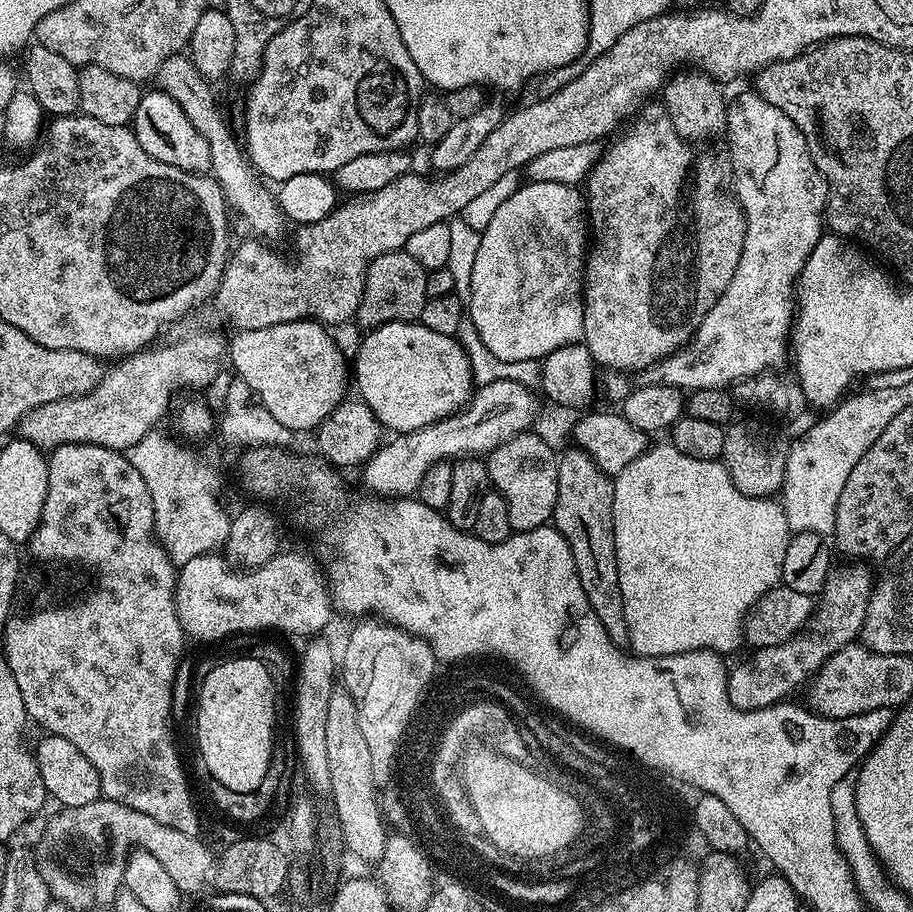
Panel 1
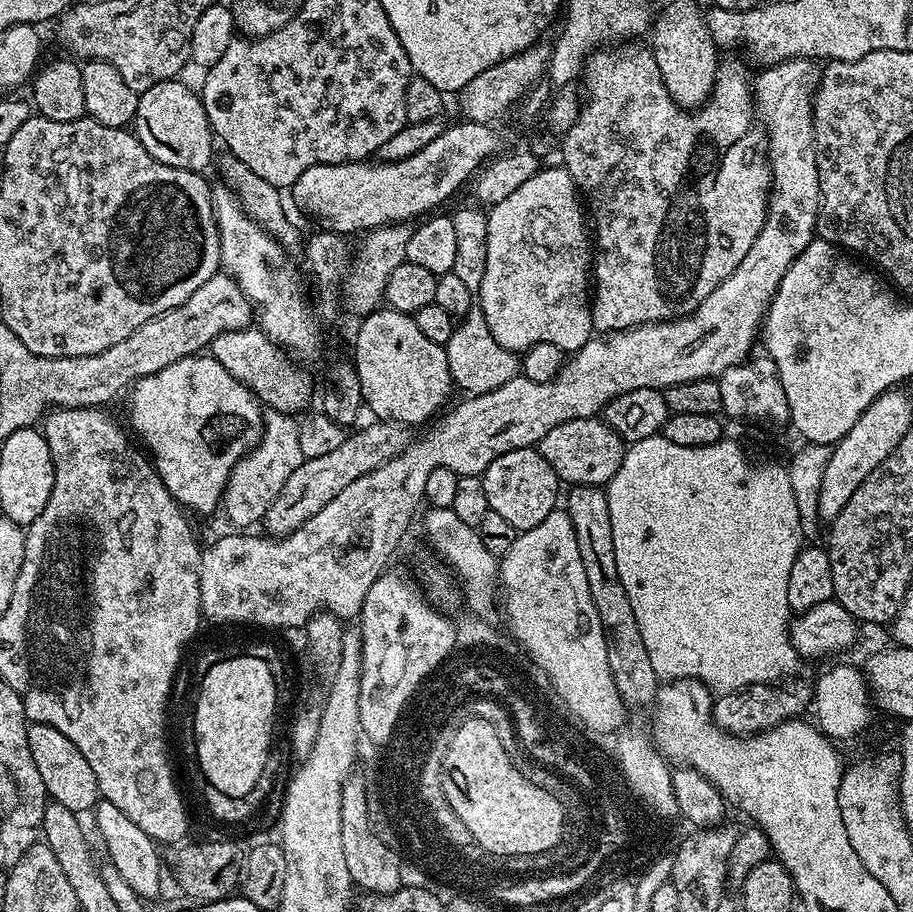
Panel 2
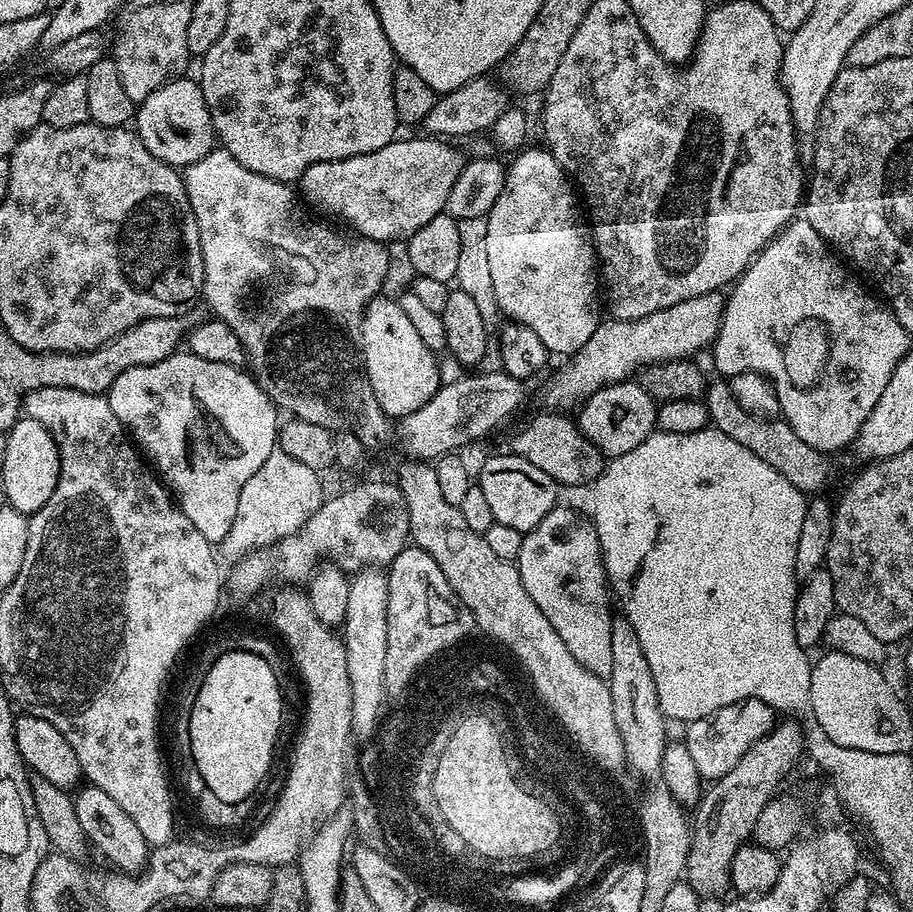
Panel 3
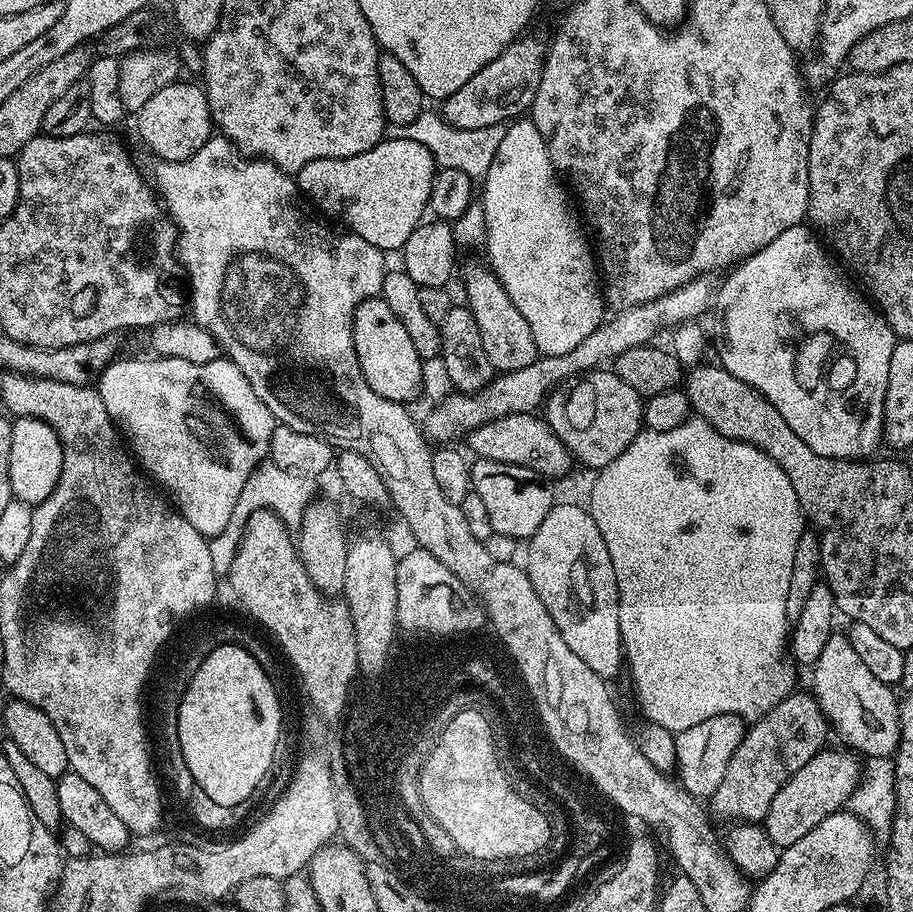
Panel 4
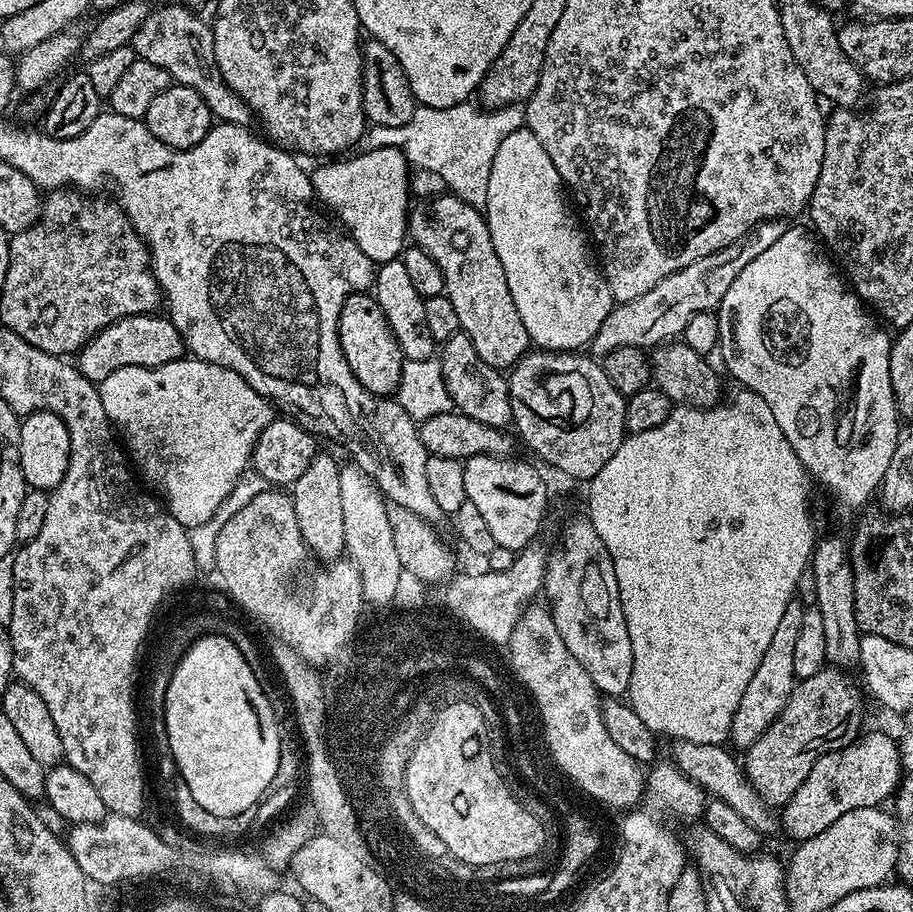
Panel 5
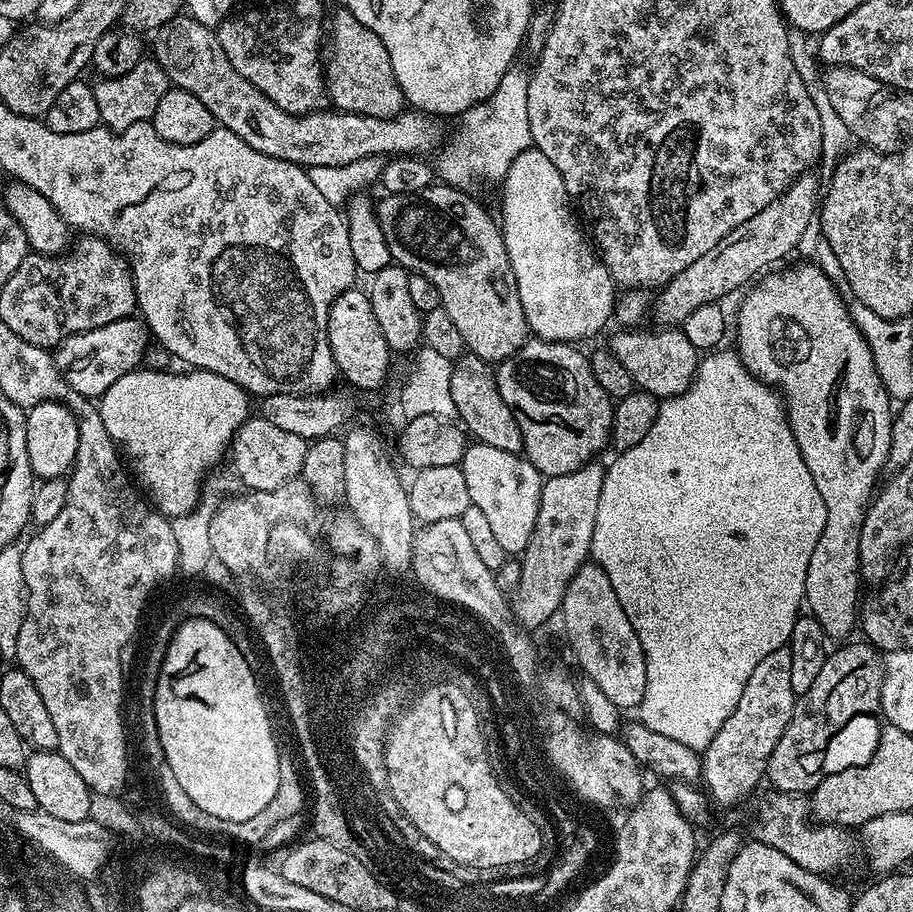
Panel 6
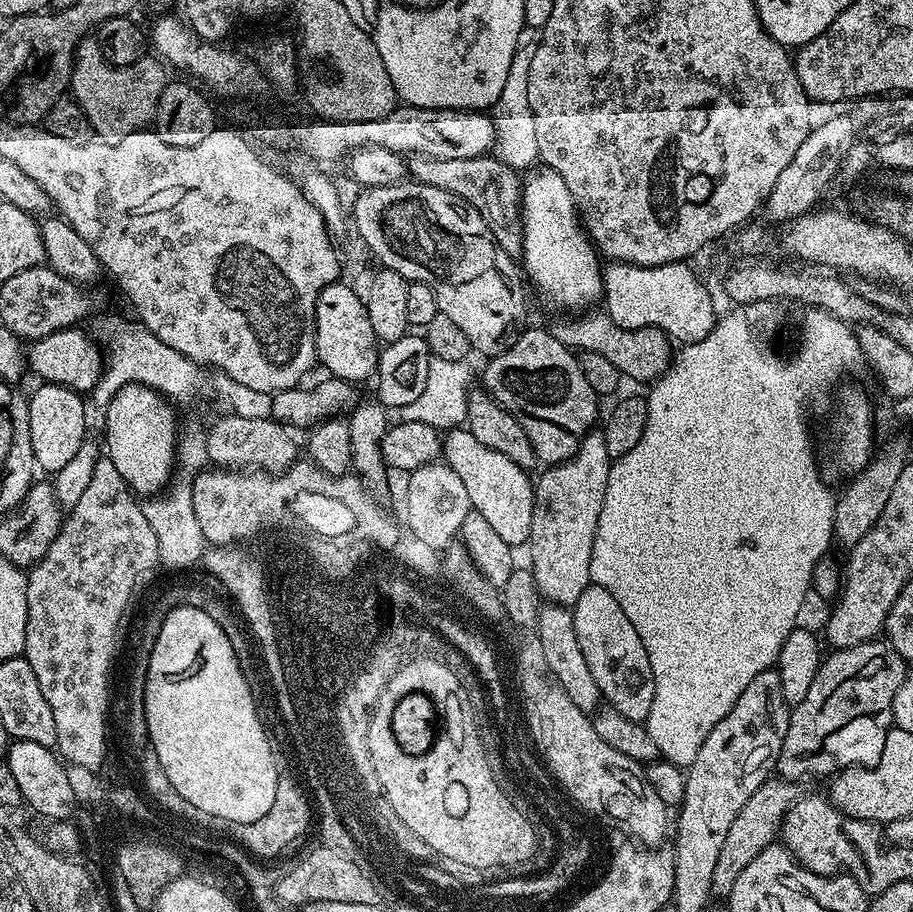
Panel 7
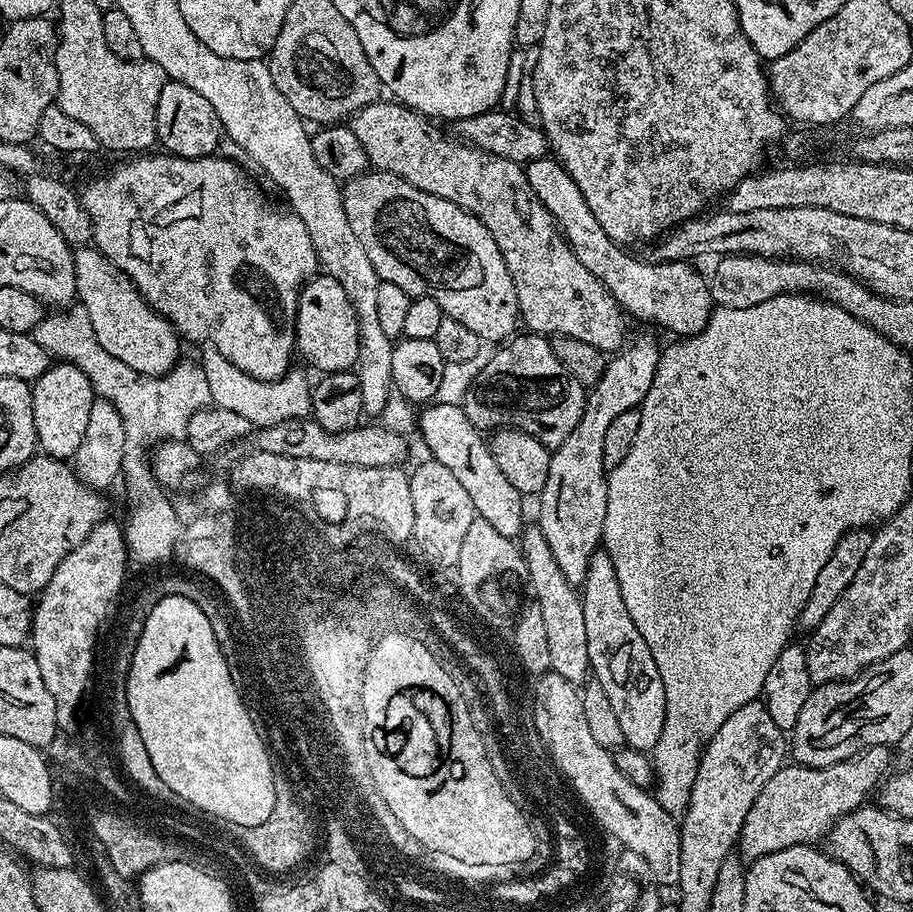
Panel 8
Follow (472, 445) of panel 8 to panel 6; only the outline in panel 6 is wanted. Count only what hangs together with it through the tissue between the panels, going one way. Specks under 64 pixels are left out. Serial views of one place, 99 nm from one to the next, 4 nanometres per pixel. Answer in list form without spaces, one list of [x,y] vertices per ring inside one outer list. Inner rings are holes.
[[[479,442],[465,447],[458,467],[466,478],[466,490],[470,490],[472,504],[482,510],[502,550],[509,554],[524,553],[538,518],[538,502],[544,485],[540,471],[523,455]]]

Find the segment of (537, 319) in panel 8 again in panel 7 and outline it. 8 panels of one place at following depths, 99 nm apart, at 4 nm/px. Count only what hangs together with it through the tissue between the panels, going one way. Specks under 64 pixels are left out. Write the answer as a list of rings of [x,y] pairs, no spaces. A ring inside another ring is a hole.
[[[413,156],[407,161],[408,171],[411,179],[417,184],[426,184],[432,187],[444,189],[460,197],[464,201],[470,202],[482,214],[482,218],[488,224],[488,229],[492,231],[492,237],[500,243],[500,248],[506,250],[508,255],[516,258],[522,252],[522,229],[520,227],[520,189],[522,180],[519,173],[498,160],[494,156],[476,156],[474,159],[456,160],[432,160],[425,156]],[[589,311],[575,318],[564,318],[561,324],[551,325],[551,332],[558,342],[573,350],[602,354],[618,366],[621,377],[632,380],[655,382],[671,367],[674,359],[674,344],[660,328],[623,328],[608,317],[607,311]]]

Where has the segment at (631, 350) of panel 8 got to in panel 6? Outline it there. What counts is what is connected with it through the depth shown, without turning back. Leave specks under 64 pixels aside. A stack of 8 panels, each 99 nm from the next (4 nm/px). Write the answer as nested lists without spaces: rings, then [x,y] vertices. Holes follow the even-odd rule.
[[[593,462],[570,474],[558,474],[544,480],[534,534],[522,553],[520,574],[544,574],[544,580],[572,581],[592,550],[594,518],[598,514],[598,494],[602,494],[604,470],[603,463]]]

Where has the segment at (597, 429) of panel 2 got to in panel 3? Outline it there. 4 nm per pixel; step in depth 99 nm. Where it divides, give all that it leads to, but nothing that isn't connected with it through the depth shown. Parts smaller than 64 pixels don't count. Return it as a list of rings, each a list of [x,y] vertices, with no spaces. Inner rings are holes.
[[[544,410],[541,416],[528,420],[524,428],[520,428],[512,436],[511,455],[526,458],[538,470],[550,474],[557,485],[585,484],[591,485],[596,477],[604,471],[606,458],[581,434],[579,427],[567,420],[567,415],[557,414],[552,410]]]

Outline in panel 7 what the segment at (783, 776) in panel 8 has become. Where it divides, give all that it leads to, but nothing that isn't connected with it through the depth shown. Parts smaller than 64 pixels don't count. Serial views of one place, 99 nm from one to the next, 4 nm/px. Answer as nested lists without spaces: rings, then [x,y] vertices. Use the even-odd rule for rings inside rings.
[[[769,778],[765,780],[754,794],[750,794],[750,802],[738,810],[738,818],[726,830],[726,842],[722,842],[722,850],[718,850],[718,862],[714,866],[714,878],[712,879],[712,892],[727,894],[732,891],[732,883],[738,878],[738,874],[751,862],[752,857],[769,847],[777,839],[778,826],[783,822],[784,816],[792,808],[798,799],[797,785],[783,778]]]

